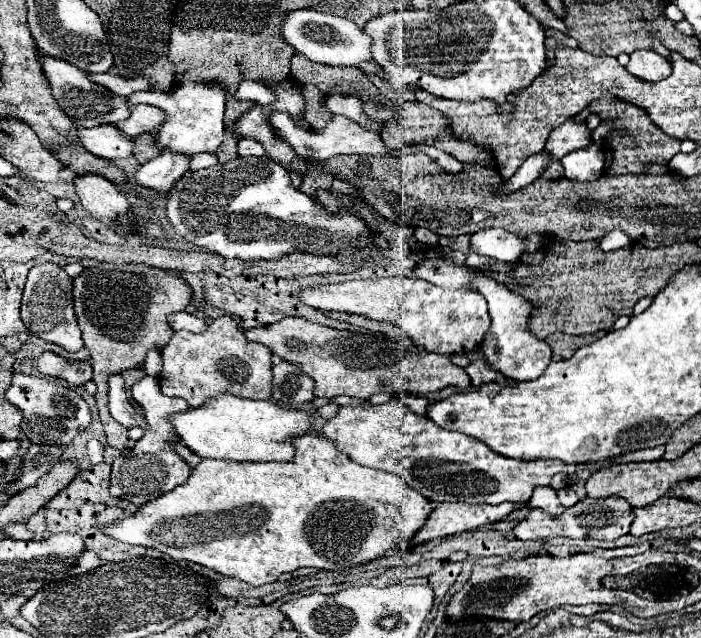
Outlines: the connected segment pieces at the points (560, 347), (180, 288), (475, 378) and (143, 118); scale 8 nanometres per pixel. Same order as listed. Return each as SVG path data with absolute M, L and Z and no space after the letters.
M553 332L553 336L547 336L545 342L553 350L553 354L557 354L561 358L571 358L577 348L595 342L603 334L605 332L595 332L595 334L585 334L585 336L571 336L571 334L563 334L563 332Z
M97 264L73 280L73 300L83 342L93 358L93 382L97 384L95 400L99 418L103 422L107 444L113 448L127 446L127 428L117 424L107 408L107 382L109 376L121 374L131 368L143 368L149 350L163 348L173 334L167 316L181 312L191 304L191 286L165 268L145 264Z
M481 356L473 358L471 364L465 368L465 372L469 374L471 384L473 384L475 388L479 388L481 384L487 384L487 382L497 382L497 384L505 384L505 382L507 382L507 378L501 376L499 372L491 370L491 368L485 364L485 360L483 360Z
M137 104L131 110L131 116L119 122L117 128L127 136L135 138L145 132L157 132L157 128L161 128L163 122L165 122L165 112L161 112L161 108L153 108L149 104Z

